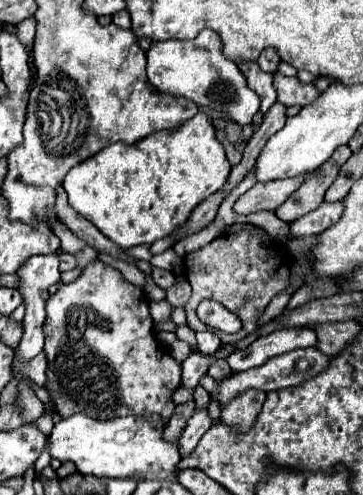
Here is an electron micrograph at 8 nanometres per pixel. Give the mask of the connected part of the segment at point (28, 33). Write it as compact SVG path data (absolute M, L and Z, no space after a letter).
M32 16L21 21L16 25L16 28L19 41L25 46L28 52L31 52L36 32L36 21L34 17Z

